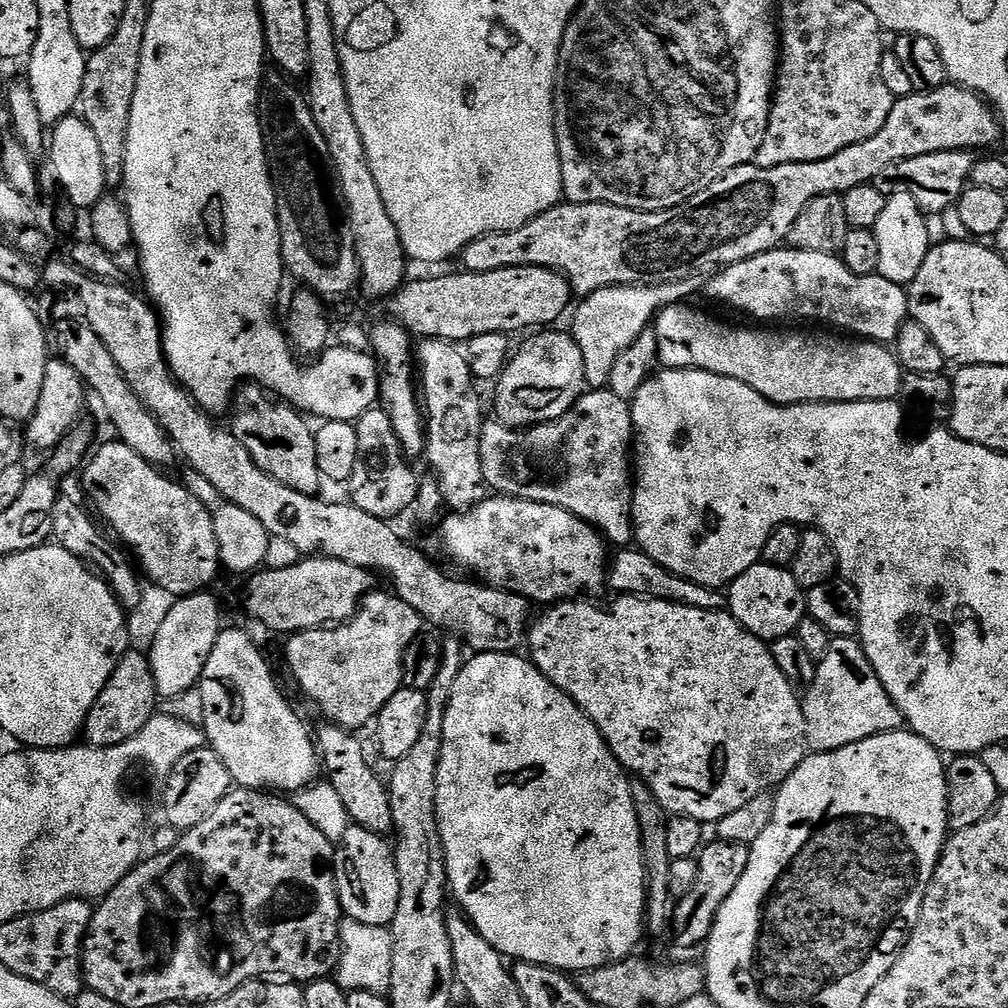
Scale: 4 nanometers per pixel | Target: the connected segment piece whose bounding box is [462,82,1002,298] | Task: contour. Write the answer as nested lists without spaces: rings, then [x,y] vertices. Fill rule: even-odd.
[[[949,82],[933,92],[914,92],[897,99],[890,110],[890,118],[886,118],[886,126],[882,126],[874,138],[846,146],[846,150],[838,150],[838,154],[830,158],[773,168],[758,168],[755,163],[743,164],[741,168],[735,168],[714,181],[706,190],[694,194],[694,198],[682,206],[661,212],[639,212],[609,204],[561,202],[538,214],[538,218],[526,222],[526,226],[518,230],[491,232],[467,244],[462,253],[462,268],[465,272],[502,270],[504,267],[551,268],[569,281],[573,293],[580,298],[603,288],[616,288],[620,284],[669,284],[675,280],[691,280],[700,274],[696,272],[704,272],[707,268],[719,270],[781,247],[802,210],[806,210],[814,198],[843,194],[854,187],[872,184],[876,176],[886,170],[886,166],[894,166],[910,158],[922,158],[922,154],[988,148],[999,142],[1000,131],[1000,118],[984,97]]]

